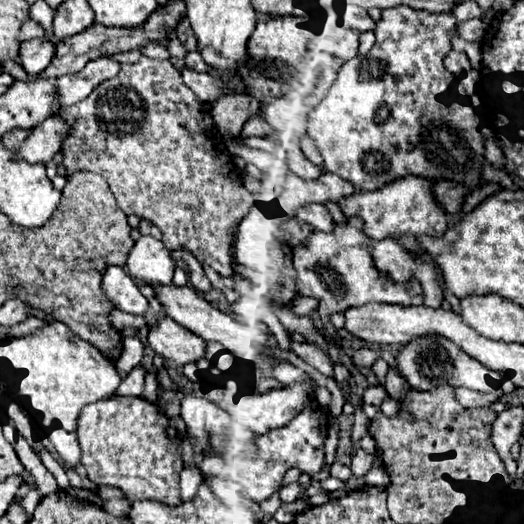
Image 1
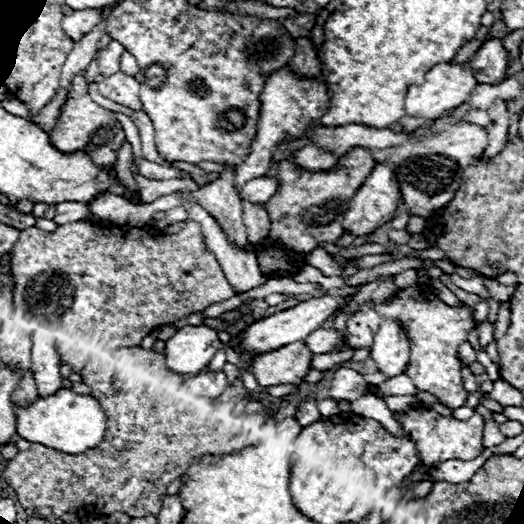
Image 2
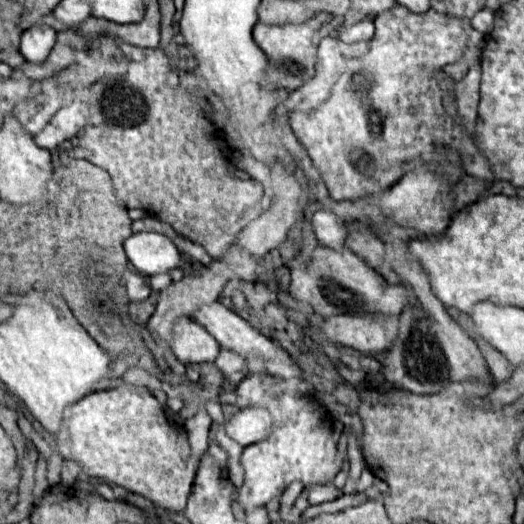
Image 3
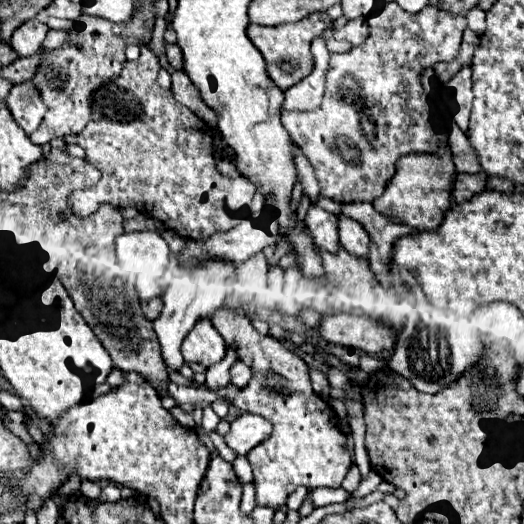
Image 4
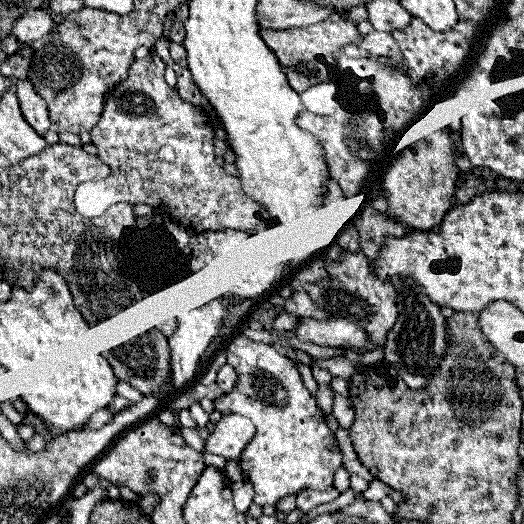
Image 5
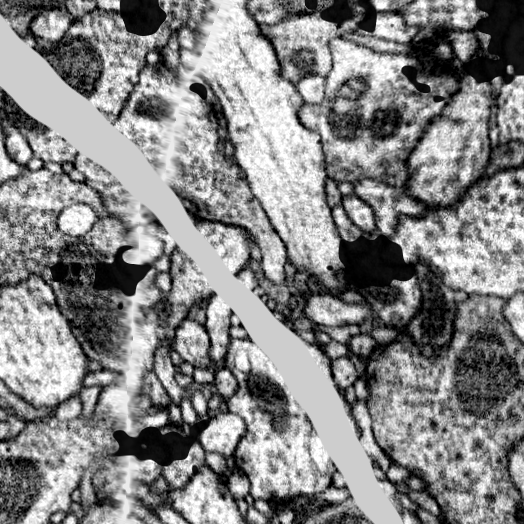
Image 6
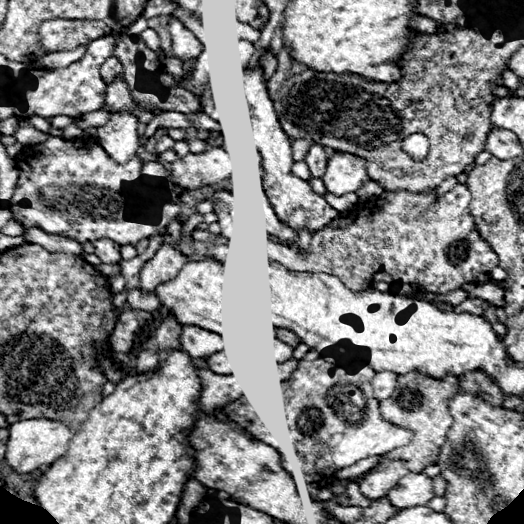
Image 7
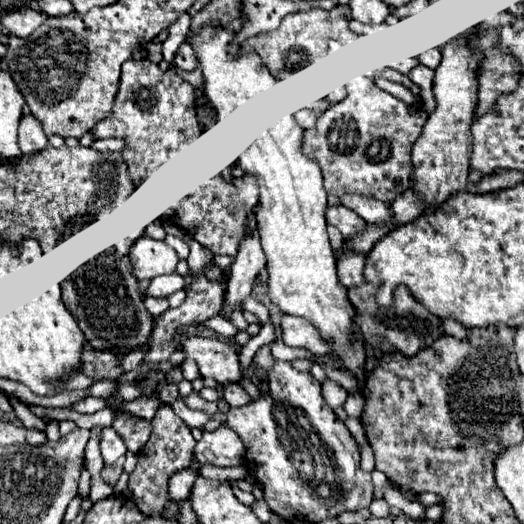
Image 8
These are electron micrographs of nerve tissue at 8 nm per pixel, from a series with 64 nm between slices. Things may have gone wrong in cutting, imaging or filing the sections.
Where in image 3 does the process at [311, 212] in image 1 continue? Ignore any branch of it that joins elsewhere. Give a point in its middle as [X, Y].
[331, 231]

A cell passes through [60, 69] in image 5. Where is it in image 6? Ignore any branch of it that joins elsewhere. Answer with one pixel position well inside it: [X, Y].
[92, 73]

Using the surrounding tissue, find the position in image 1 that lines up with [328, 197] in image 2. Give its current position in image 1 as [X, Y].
[355, 282]

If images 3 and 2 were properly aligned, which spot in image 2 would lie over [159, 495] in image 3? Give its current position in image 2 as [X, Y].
[400, 470]

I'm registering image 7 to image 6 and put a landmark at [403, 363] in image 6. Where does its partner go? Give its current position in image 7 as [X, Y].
[87, 304]

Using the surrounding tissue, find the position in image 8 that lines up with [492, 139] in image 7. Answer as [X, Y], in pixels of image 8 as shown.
[35, 140]

